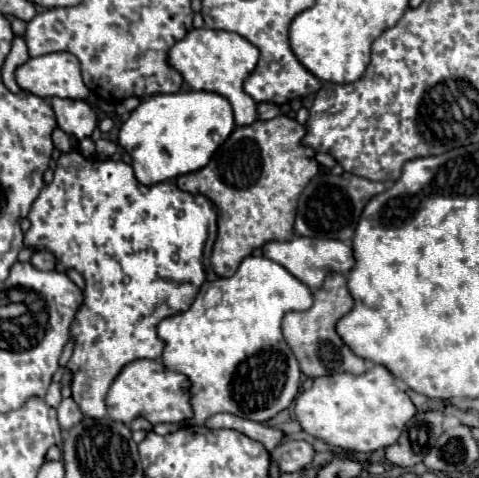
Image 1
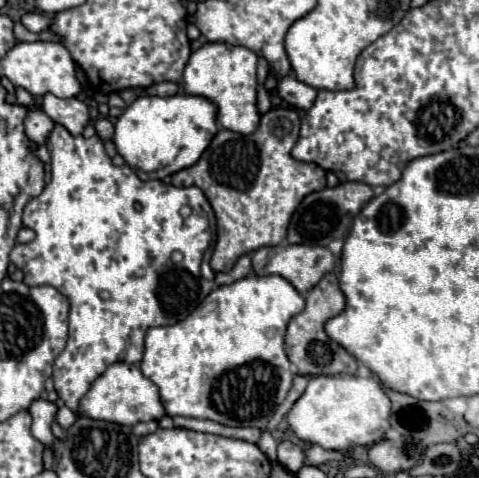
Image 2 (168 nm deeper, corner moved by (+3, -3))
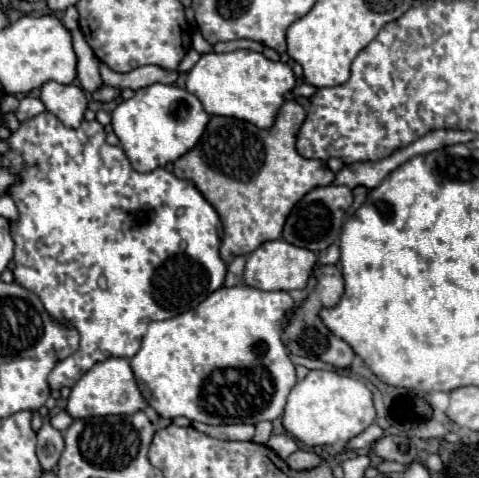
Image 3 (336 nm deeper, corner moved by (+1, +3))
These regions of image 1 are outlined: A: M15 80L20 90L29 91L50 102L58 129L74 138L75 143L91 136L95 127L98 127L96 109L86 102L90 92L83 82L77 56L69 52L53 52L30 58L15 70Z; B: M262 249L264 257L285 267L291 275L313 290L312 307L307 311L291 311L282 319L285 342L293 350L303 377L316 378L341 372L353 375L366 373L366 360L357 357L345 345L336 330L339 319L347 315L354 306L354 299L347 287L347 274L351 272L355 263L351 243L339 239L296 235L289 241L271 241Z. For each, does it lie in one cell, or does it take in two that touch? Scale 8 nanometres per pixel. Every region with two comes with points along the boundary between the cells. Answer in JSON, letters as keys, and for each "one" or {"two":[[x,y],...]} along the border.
{"A":{"two":[[48,100],[52,96],[81,98],[85,100]]},"B":{"two":[[346,275],[331,271],[323,279],[321,286],[313,291]]}}

